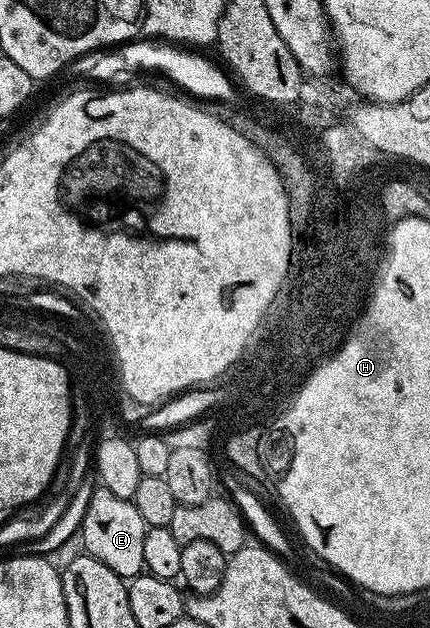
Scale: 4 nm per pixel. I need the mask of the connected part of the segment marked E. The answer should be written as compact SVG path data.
M96 487L89 499L81 528L81 538L86 556L97 559L109 567L117 576L124 579L139 576L144 572L144 544L148 526L137 512L134 500L113 495L113 491Z

